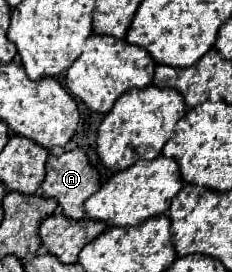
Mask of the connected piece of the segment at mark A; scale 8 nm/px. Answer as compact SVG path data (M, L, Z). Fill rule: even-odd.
M75 147L73 151L65 151L59 157L49 157L47 159L47 175L41 185L41 195L55 197L63 209L63 213L71 219L81 219L83 217L83 203L89 195L93 195L101 187L99 181L99 171L89 163L87 153L81 147Z

